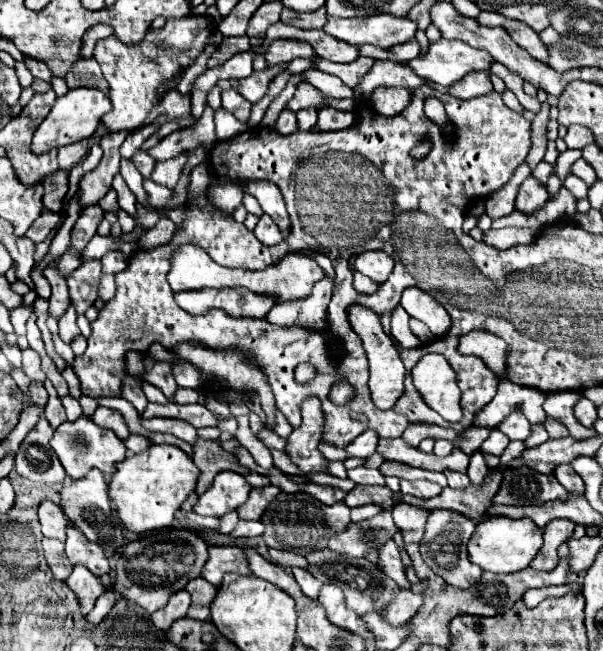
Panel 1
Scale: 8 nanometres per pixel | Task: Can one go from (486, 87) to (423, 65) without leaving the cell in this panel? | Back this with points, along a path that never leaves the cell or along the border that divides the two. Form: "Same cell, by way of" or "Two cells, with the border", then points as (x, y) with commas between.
Two cells, with the border (450, 87), (452, 86), (452, 84), (458, 83), (458, 80), (462, 80), (464, 76), (470, 75), (470, 72), (489, 71)

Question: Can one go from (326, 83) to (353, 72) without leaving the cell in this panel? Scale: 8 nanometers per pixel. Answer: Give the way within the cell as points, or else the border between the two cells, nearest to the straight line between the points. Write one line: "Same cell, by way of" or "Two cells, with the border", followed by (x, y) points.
Two cells, with the border (314, 68), (337, 76), (344, 84), (354, 89)

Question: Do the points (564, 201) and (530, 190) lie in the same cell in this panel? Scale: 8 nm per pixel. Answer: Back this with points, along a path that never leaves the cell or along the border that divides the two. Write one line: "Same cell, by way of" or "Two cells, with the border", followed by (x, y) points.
Two cells, with the border (515, 209), (523, 212), (525, 215), (533, 215), (535, 211), (538, 211), (538, 208), (541, 208), (549, 200), (551, 195)

